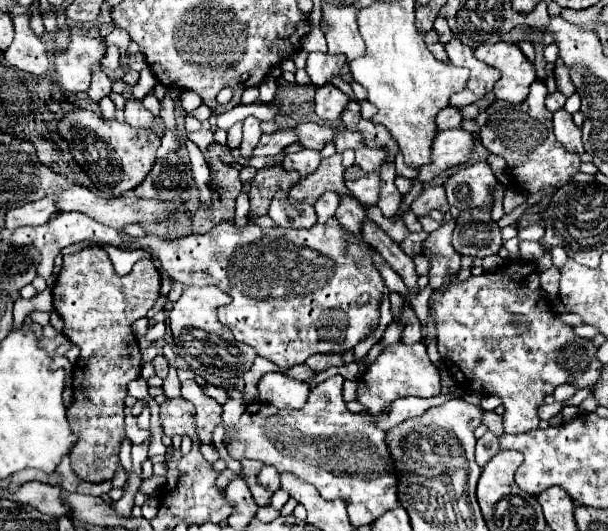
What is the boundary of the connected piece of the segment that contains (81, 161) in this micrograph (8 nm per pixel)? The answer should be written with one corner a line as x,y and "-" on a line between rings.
86,109
68,113
68,117
58,123
58,131
68,141
74,159
88,173
96,189
114,197
136,189
146,179
156,161
156,149
160,147
160,139
156,133
134,129
120,121
108,123

